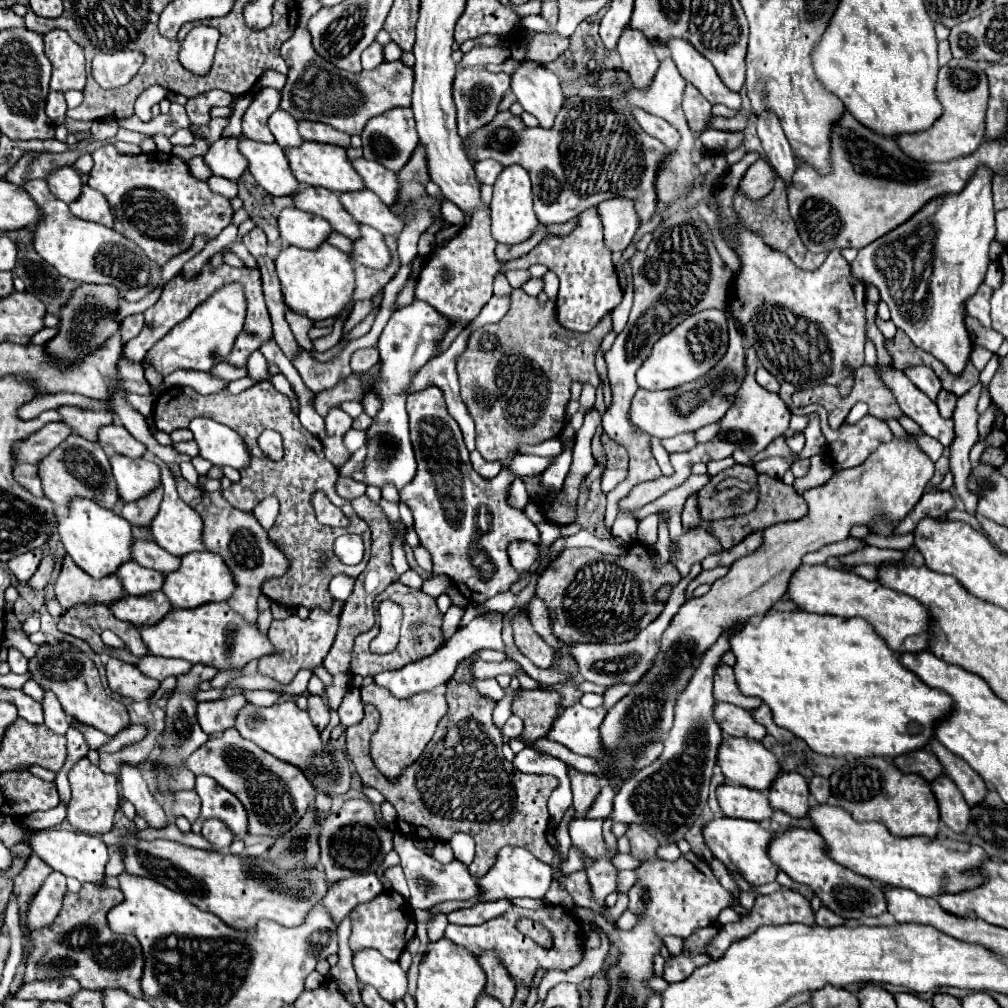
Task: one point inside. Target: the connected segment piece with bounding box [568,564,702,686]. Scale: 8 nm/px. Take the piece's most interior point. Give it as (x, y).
(608, 664)

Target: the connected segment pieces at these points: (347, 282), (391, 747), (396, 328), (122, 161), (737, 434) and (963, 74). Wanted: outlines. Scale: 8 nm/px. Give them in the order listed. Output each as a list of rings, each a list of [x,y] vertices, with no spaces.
[[[322,244],[318,250],[302,250],[296,246],[282,248],[276,258],[276,272],[282,282],[282,296],[286,306],[314,322],[338,316],[352,300],[352,292],[356,288],[354,266],[350,258],[330,244]]]
[[[368,684],[362,686],[362,702],[376,706],[380,712],[380,726],[372,734],[370,742],[372,762],[390,782],[396,782],[402,772],[422,754],[426,744],[432,740],[438,722],[448,712],[446,684],[440,684],[428,692],[418,692],[410,698],[396,698],[386,688],[380,688],[378,684]]]
[[[414,300],[410,306],[398,308],[390,322],[386,324],[378,348],[380,348],[380,360],[382,360],[382,372],[380,380],[374,386],[374,392],[382,398],[382,410],[372,420],[368,436],[368,456],[364,460],[366,468],[364,472],[356,474],[356,480],[364,480],[366,484],[382,486],[384,482],[392,482],[398,490],[402,490],[408,482],[416,476],[416,460],[414,450],[408,438],[408,414],[406,414],[406,388],[412,380],[412,376],[418,374],[418,370],[434,356],[440,354],[440,342],[444,338],[444,332],[448,332],[450,320],[444,320],[440,312],[436,312],[430,304],[422,300]]]
[[[112,144],[100,146],[94,154],[94,168],[88,186],[102,192],[114,210],[114,230],[138,244],[144,254],[160,268],[174,256],[192,248],[194,238],[206,236],[214,240],[230,222],[230,200],[214,194],[206,180],[196,180],[188,172],[188,164],[174,154],[120,154]]]
[[[752,353],[746,356],[746,378],[742,382],[742,388],[740,388],[740,394],[738,394],[738,400],[736,404],[728,410],[728,414],[722,418],[720,422],[720,432],[716,434],[716,438],[712,438],[710,442],[706,444],[700,444],[700,446],[694,446],[692,450],[688,452],[680,452],[680,454],[670,454],[670,462],[674,466],[674,476],[672,478],[658,478],[654,482],[642,482],[642,484],[636,484],[632,488],[632,492],[622,498],[618,502],[618,508],[620,510],[638,510],[642,506],[646,506],[648,502],[654,502],[656,498],[660,498],[662,494],[666,494],[668,490],[680,486],[688,476],[690,476],[690,466],[696,464],[696,462],[710,462],[710,460],[722,460],[726,456],[732,456],[734,450],[744,450],[748,454],[758,454],[762,452],[772,440],[784,436],[790,428],[790,410],[788,406],[780,400],[778,394],[772,394],[768,390],[764,390],[758,382],[755,380],[755,372],[757,370],[756,356]]]
[[[962,58],[962,60],[950,60],[946,66],[940,68],[938,72],[938,86],[936,86],[936,92],[938,92],[938,98],[944,106],[944,114],[934,122],[934,126],[926,132],[918,132],[918,134],[904,134],[904,136],[898,136],[896,142],[898,146],[908,154],[912,156],[914,160],[920,160],[920,162],[950,162],[954,158],[962,158],[962,156],[968,156],[972,154],[984,140],[984,134],[986,134],[986,124],[984,124],[984,118],[986,118],[986,106],[988,106],[988,78],[984,76],[986,74],[986,66],[982,62],[974,62],[974,60],[968,60],[968,58]]]

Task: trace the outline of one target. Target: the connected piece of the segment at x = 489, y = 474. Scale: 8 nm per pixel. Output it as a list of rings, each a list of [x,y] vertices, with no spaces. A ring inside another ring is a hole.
[[[474,450],[470,454],[470,464],[472,468],[482,476],[482,478],[494,478],[498,472],[500,472],[500,464],[498,462],[486,462],[484,458],[480,458],[480,454]]]

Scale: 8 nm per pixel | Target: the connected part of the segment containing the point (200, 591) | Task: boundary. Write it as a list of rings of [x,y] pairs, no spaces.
[[[190,552],[188,556],[182,556],[182,564],[176,572],[166,574],[162,592],[168,596],[172,608],[198,608],[208,602],[224,602],[232,596],[236,588],[234,576],[224,564],[222,556],[212,552]]]

